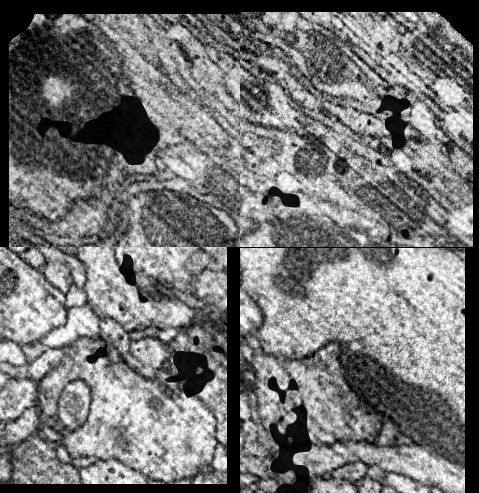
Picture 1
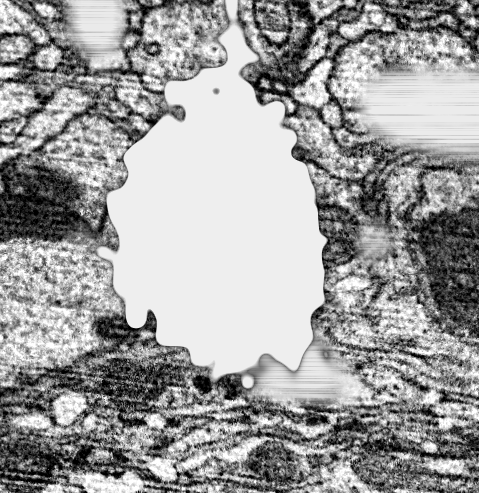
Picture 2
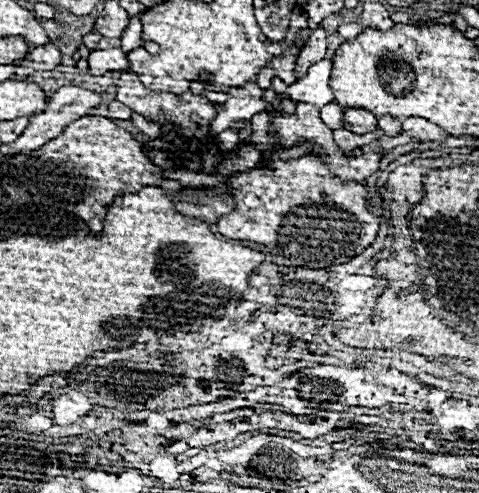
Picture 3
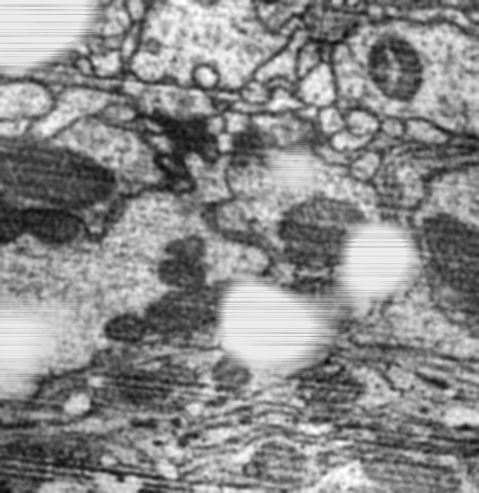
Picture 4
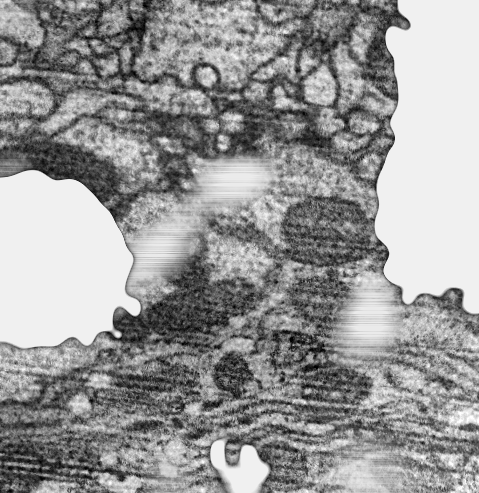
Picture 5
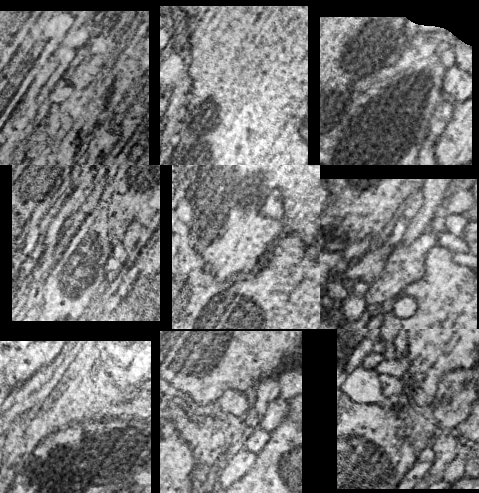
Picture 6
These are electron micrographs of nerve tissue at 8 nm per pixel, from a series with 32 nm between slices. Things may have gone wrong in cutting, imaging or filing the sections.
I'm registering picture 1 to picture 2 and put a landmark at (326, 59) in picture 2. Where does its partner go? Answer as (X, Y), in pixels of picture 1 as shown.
(50, 344)

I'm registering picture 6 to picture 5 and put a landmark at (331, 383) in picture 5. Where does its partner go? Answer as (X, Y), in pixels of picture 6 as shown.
(88, 259)

